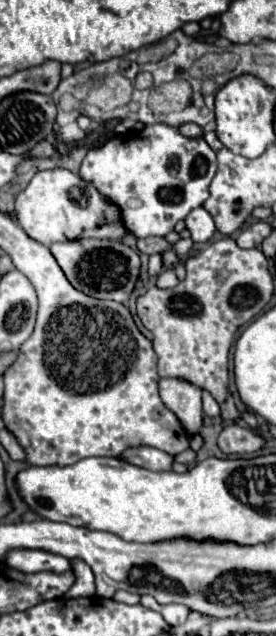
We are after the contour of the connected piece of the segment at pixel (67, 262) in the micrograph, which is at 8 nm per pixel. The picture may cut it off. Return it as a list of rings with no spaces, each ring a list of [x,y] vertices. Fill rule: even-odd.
[[[72,240],[52,244],[50,252],[54,254],[58,266],[70,280],[76,290],[82,290],[86,296],[100,298],[100,300],[114,300],[126,302],[138,282],[140,274],[140,254],[124,246],[118,240]]]

